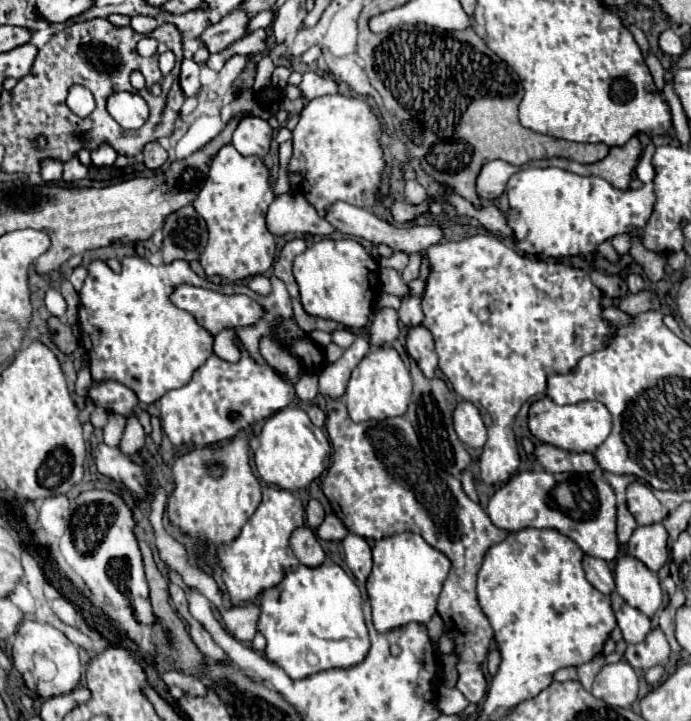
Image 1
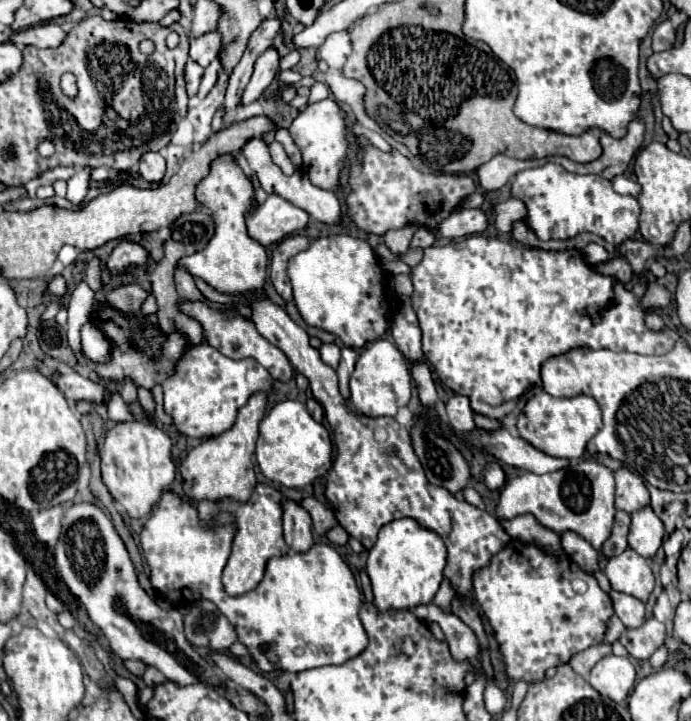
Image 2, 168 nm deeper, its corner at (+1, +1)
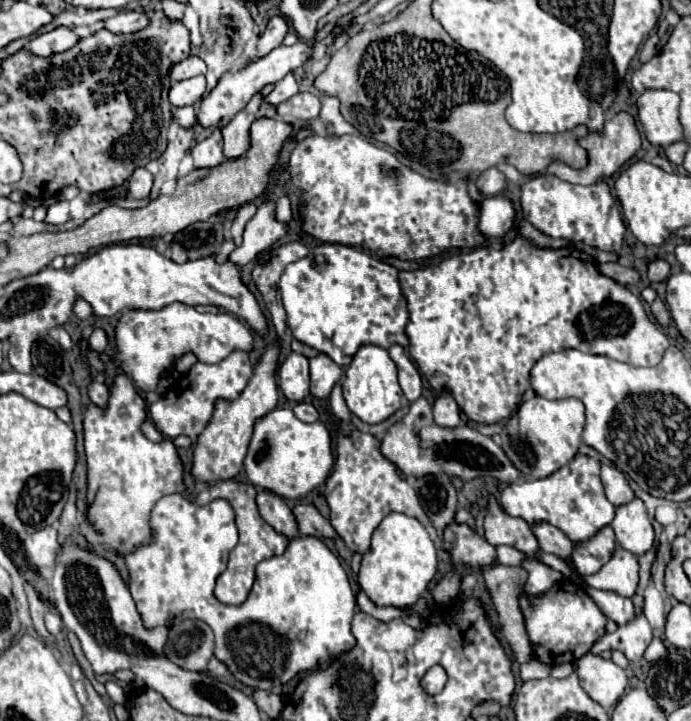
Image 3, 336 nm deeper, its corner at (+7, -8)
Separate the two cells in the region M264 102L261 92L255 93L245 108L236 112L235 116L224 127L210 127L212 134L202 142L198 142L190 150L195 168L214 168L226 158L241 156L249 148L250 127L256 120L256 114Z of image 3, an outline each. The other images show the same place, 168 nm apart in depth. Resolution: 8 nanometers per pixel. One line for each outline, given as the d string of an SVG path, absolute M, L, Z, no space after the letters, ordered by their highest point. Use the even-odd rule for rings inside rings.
M261 92L255 93L247 106L240 109L240 112L236 112L231 121L222 127L223 153L226 158L236 158L248 150L250 127L256 120L256 114L263 102L264 96L261 95Z
M210 127L212 134L209 138L205 138L202 142L198 142L195 147L190 150L194 159L195 168L214 168L219 166L221 162L226 160L223 153L224 140L222 135L222 127Z

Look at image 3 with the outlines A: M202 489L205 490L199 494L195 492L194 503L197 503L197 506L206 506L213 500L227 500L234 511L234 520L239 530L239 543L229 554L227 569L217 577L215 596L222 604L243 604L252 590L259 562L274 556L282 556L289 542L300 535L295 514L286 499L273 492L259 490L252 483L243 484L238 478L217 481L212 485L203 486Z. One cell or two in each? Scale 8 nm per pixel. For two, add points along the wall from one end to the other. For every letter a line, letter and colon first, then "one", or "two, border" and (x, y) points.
A: two, border (259, 490), (255, 496), (258, 513), (289, 541)

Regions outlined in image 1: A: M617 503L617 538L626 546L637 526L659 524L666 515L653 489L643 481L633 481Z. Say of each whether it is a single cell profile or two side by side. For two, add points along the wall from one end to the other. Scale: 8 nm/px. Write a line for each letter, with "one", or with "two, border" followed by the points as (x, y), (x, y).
A: two, border (623, 499), (626, 501), (626, 507), (637, 525)

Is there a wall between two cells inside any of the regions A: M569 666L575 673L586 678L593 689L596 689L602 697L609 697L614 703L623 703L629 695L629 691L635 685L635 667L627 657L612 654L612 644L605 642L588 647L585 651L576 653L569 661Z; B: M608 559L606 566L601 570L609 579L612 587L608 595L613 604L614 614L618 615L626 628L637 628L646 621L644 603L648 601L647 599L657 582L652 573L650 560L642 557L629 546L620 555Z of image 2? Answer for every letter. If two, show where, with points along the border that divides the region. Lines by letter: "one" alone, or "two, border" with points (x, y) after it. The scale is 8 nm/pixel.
A: two, border (611, 654), (603, 656), (590, 669), (587, 678)
B: two, border (612, 590), (620, 590), (626, 594), (636, 596), (644, 602)

